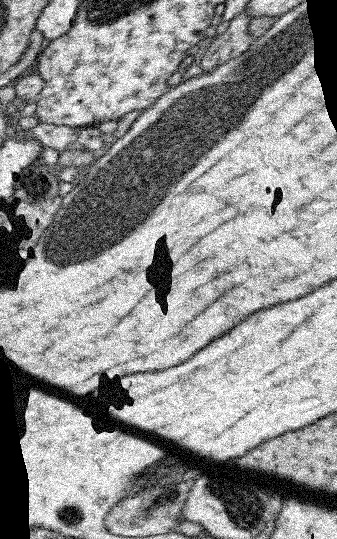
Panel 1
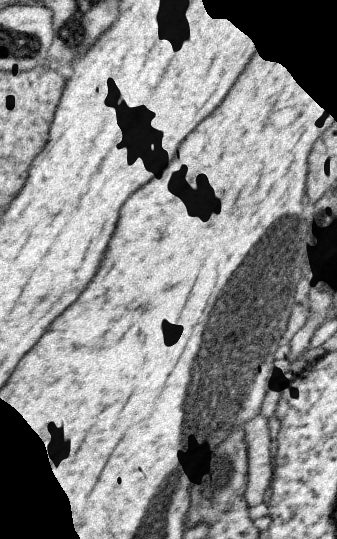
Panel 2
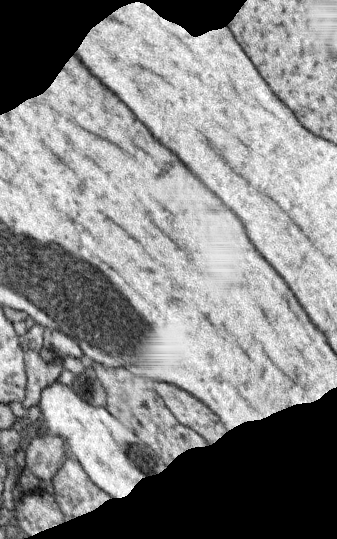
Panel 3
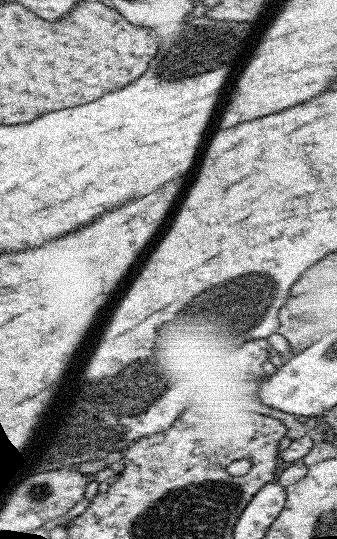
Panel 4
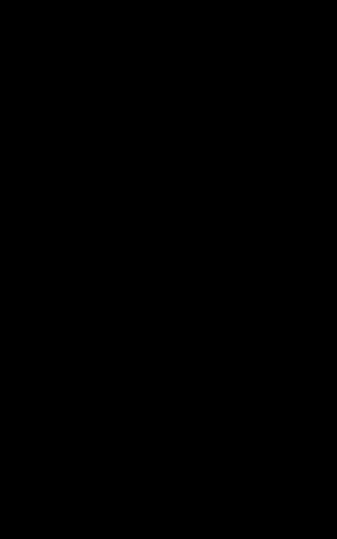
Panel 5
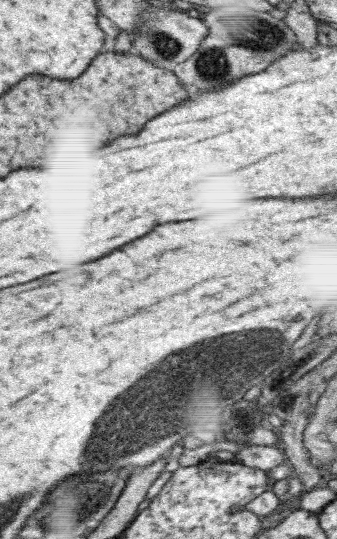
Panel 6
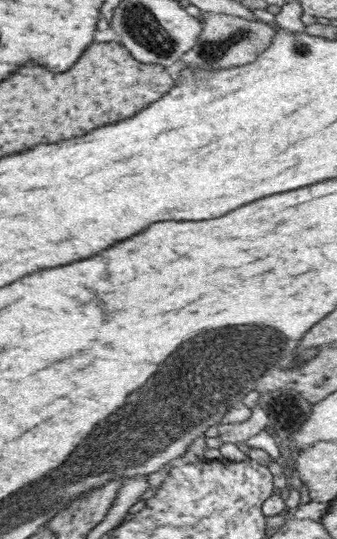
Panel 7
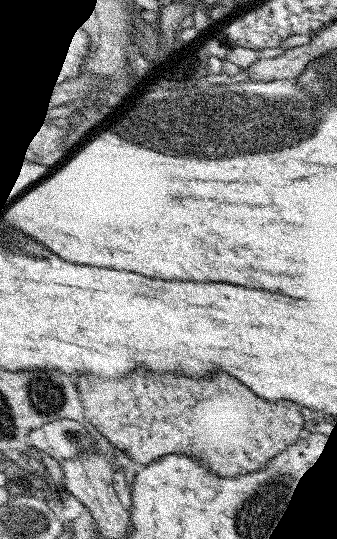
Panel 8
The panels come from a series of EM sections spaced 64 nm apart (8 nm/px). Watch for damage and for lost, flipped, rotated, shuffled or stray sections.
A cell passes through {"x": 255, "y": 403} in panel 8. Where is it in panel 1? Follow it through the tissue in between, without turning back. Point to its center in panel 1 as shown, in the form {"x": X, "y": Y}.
{"x": 319, "y": 466}

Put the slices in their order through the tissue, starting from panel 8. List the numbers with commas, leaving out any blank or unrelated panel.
8, 6, 2, 7, 1, 3, 4

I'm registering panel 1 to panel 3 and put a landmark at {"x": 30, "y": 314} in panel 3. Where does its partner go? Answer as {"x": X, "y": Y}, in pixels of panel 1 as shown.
{"x": 116, "y": 140}

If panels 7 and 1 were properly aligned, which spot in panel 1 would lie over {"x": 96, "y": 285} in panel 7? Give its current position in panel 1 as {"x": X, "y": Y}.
{"x": 244, "y": 280}

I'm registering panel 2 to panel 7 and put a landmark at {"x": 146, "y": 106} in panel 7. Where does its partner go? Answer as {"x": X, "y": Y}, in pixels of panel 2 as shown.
{"x": 49, "y": 112}

